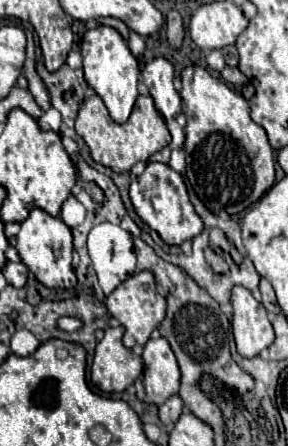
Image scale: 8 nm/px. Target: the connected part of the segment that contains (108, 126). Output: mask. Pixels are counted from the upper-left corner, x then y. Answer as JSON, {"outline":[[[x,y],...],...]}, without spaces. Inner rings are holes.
{"outline":[[[99,96],[87,98],[79,110],[77,120],[75,120],[75,130],[89,146],[91,158],[95,162],[111,168],[113,172],[119,172],[119,174],[129,172],[133,168],[133,164],[137,164],[137,162],[147,162],[149,156],[163,150],[171,140],[171,134],[163,122],[163,118],[155,110],[151,96],[137,98],[137,104],[125,124],[115,124],[111,120],[111,116]]]}

